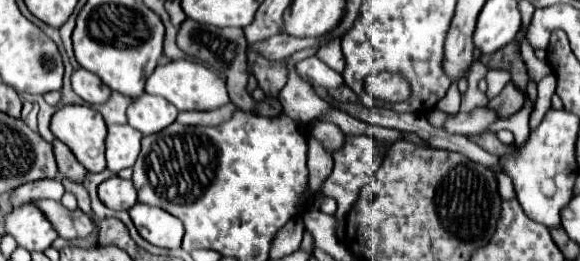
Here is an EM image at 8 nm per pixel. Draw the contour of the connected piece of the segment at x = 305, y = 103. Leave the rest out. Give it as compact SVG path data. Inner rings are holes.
M317 47L313 49L303 49L293 53L291 57L287 58L288 65L288 81L279 93L279 101L283 105L283 111L295 119L295 121L303 121L303 123L311 123L315 119L319 119L323 113L329 111L329 103L323 101L313 87L304 82L296 73L297 61L315 55ZM293 85L293 87L291 87Z

